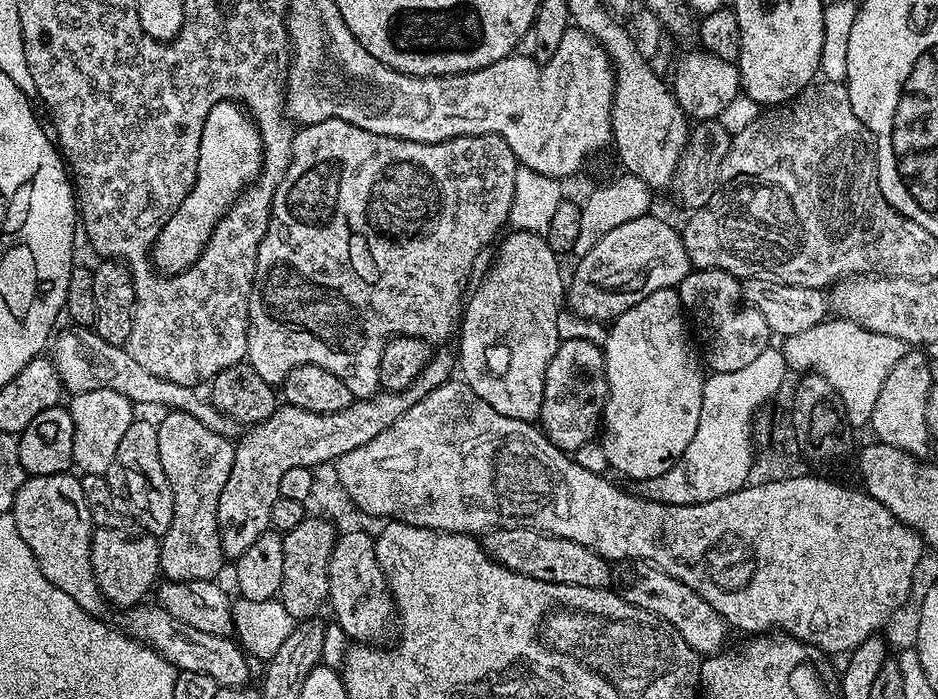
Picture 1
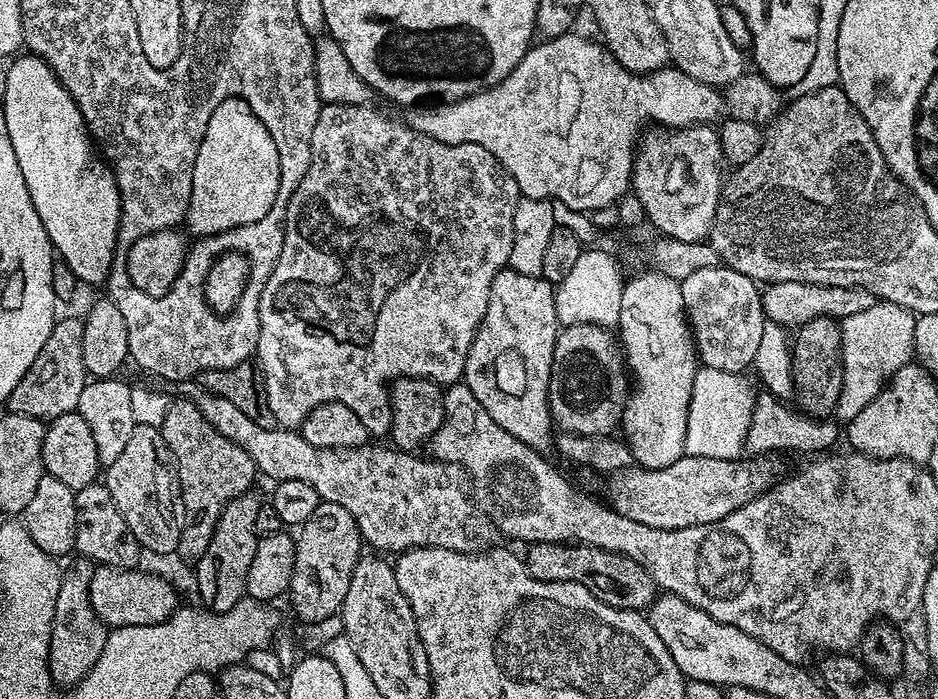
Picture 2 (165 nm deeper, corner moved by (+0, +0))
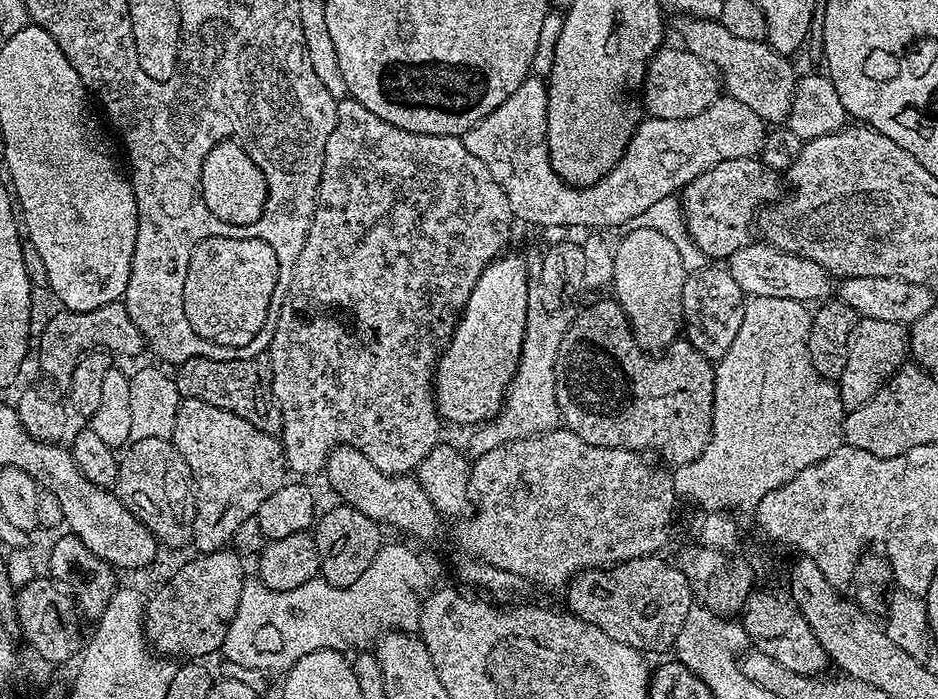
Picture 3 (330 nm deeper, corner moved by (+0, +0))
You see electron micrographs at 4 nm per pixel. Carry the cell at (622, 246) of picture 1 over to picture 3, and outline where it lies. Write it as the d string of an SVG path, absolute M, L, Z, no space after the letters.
M763 240L749 242L728 256L726 267L734 282L747 297L790 298L803 304L825 299L829 295L831 279L824 268L798 255L778 250Z

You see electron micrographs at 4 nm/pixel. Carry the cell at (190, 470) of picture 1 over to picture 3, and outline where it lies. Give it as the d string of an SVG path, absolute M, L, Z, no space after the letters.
M181 399L170 439L188 467L196 505L190 544L196 547L197 553L229 547L234 530L246 518L255 516L262 502L286 483L283 443L229 410L207 402Z

